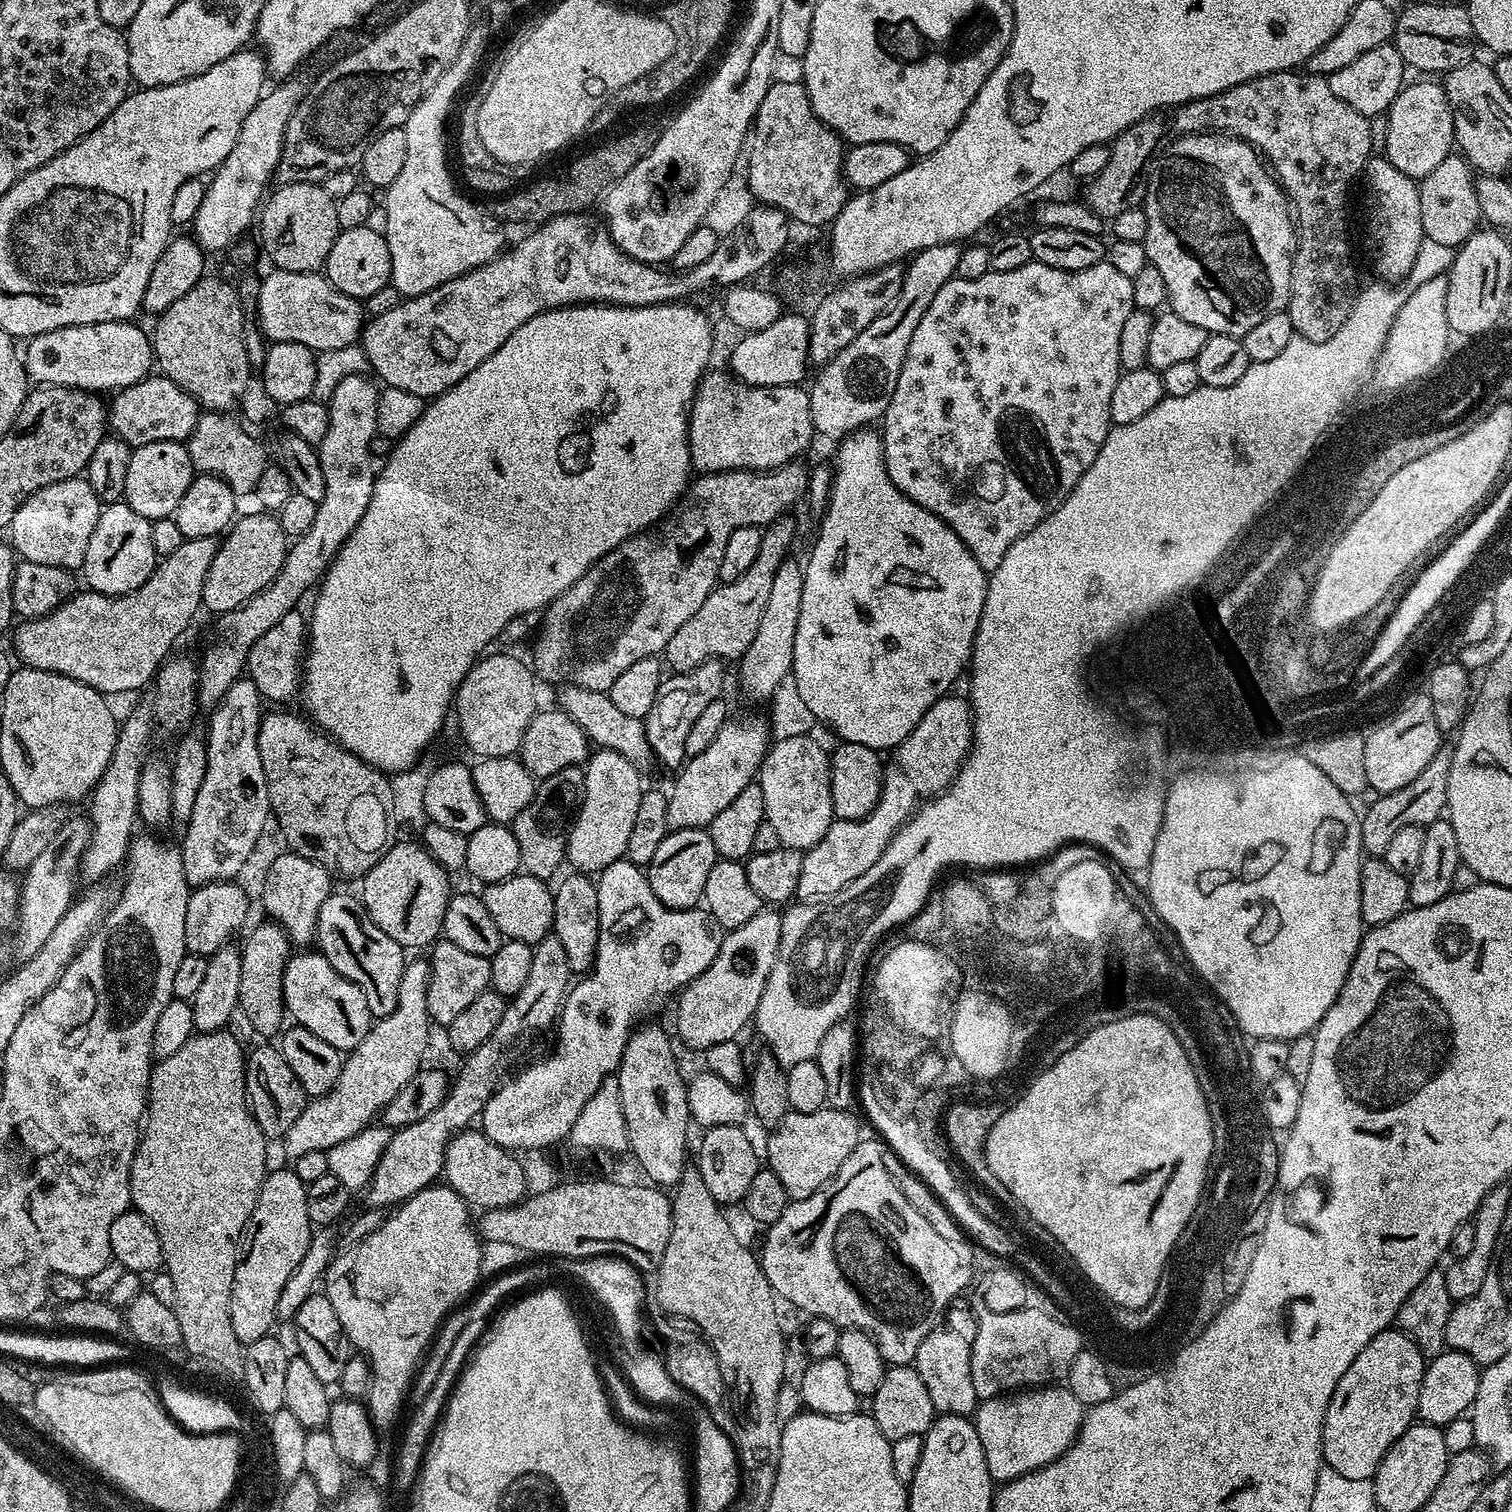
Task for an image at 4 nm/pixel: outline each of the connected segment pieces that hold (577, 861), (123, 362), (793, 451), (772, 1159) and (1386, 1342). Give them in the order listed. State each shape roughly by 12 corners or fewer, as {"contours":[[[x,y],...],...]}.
{"contours":[[[591,753],[566,860],[598,874],[627,853],[640,769]],[[126,320],[31,337],[24,372],[105,394],[154,368],[149,333]],[[709,371],[693,469],[768,472],[814,437],[809,393]],[[789,1110],[767,1167],[792,1200],[824,1187],[862,1139],[851,1111]],[[1385,1330],[1330,1398],[1323,1463],[1371,1481],[1417,1419],[1426,1357]]]}

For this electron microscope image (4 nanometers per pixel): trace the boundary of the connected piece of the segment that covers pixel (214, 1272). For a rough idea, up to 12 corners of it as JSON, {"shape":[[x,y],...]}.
{"shape":[[196,1032],[148,1079],[131,1207],[183,1351],[244,1371],[230,1322],[269,1171],[246,1048]]}

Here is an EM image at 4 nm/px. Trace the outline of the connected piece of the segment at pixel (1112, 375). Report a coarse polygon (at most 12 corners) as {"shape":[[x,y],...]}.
{"shape":[[948,280],[882,417],[998,570],[1113,427],[1132,280]]}

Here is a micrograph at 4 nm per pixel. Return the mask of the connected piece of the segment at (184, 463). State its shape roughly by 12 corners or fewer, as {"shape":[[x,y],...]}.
{"shape":[[187,443],[132,448],[123,503],[175,513],[194,478]]}

